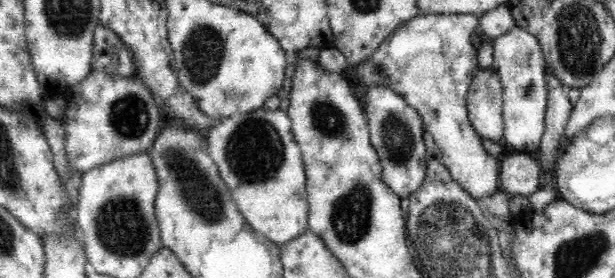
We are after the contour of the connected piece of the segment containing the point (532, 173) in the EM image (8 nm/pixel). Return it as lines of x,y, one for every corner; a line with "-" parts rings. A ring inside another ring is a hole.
512,153
501,162
499,185
508,196
527,197
542,188
539,163
529,153

